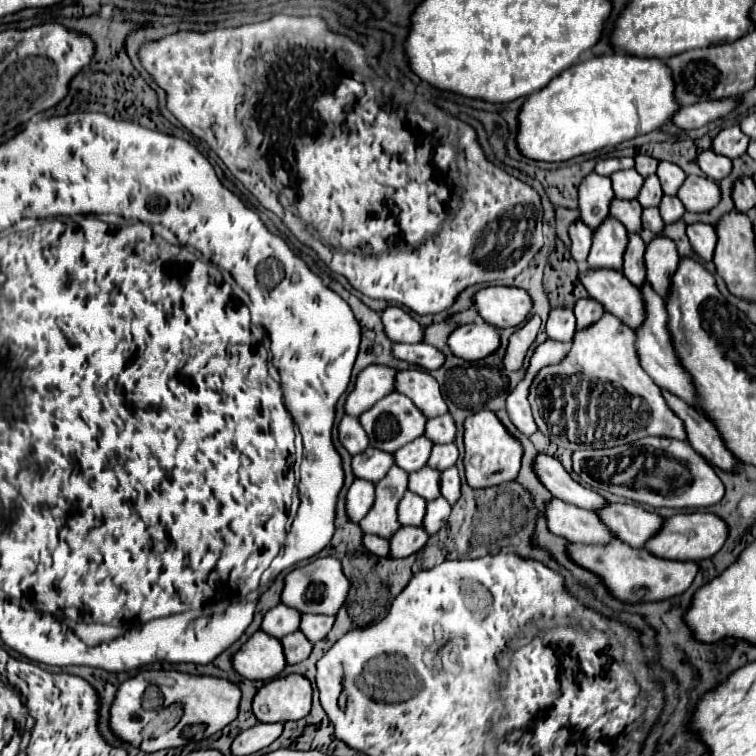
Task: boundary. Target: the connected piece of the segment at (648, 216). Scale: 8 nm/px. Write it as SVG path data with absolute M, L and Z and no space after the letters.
M646 208L642 214L642 224L646 230L652 230L654 234L664 234L666 228L666 222L662 222L658 208Z

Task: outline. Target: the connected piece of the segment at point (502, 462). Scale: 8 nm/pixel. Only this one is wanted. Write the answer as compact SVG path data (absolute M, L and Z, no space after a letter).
M480 410L472 414L464 422L464 468L466 468L466 480L472 488L486 488L496 486L502 482L510 482L518 476L520 460L524 454L524 448L518 438L514 438L506 426L498 420L498 416L490 410Z

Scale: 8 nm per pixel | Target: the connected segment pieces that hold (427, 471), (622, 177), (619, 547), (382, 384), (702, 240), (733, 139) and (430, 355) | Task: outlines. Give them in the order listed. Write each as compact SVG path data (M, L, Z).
M424 466L422 470L416 470L410 474L410 484L408 488L414 490L418 496L422 496L424 500L434 500L440 496L440 470L434 470L430 466Z
M620 170L610 176L614 194L622 200L636 200L638 190L642 190L644 178L636 170Z
M612 542L606 546L588 546L588 544L570 544L570 556L580 566L596 572L602 576L604 584L610 592L626 602L656 602L666 600L676 594L682 594L698 574L696 562L680 562L680 560L666 560L650 554L646 548L632 548L626 542Z
M368 366L358 374L354 390L346 398L346 414L360 416L372 408L378 400L388 396L394 390L394 378L398 370L388 366Z
M696 222L696 224L690 224L690 226L688 226L686 234L688 234L688 238L690 238L690 246L692 246L694 254L696 254L700 260L710 262L710 260L712 260L712 254L714 254L716 240L718 240L718 234L716 234L714 226Z
M732 126L732 128L722 130L714 138L712 150L734 160L734 158L740 158L742 154L746 154L746 146L748 144L750 144L750 138L740 130L740 126Z
M420 342L420 344L394 344L392 352L394 352L394 356L398 356L406 362L418 364L426 370L436 370L446 360L444 352L440 352L438 348L424 344L424 342Z

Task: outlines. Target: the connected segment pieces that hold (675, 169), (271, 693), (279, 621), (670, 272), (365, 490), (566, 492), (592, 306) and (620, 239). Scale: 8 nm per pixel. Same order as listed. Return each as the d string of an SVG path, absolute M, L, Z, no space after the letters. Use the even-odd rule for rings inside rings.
M660 162L658 166L658 178L662 182L662 190L664 194L670 194L670 196L676 196L678 188L682 186L682 182L686 180L686 174L680 166L672 164L672 162Z
M286 674L264 684L252 710L260 722L288 722L310 714L312 684L302 674Z
M278 604L274 606L266 616L264 616L264 622L262 622L262 630L274 638L284 638L286 634L290 632L296 632L298 626L300 626L300 620L302 620L302 614L290 606L284 606L284 604Z
M666 236L654 238L646 246L644 260L648 270L646 280L650 282L650 286L654 286L656 294L662 294L662 298L666 298L666 294L670 292L670 278L674 276L674 270L678 270L680 262L674 242L668 240Z
M356 478L346 494L346 512L352 522L360 522L374 504L374 482Z
M540 454L534 462L534 470L540 482L554 494L554 498L560 498L568 504L576 504L578 508L586 508L592 512L598 510L598 506L608 506L608 502L598 492L584 488L580 482L576 482L552 456Z
M582 298L574 306L574 314L576 314L578 330L584 330L586 326L590 326L590 322L598 322L598 318L604 314L604 308L600 302L592 298Z
M606 218L606 222L594 232L594 242L588 256L588 268L592 270L620 270L622 256L628 244L628 232L616 218Z

